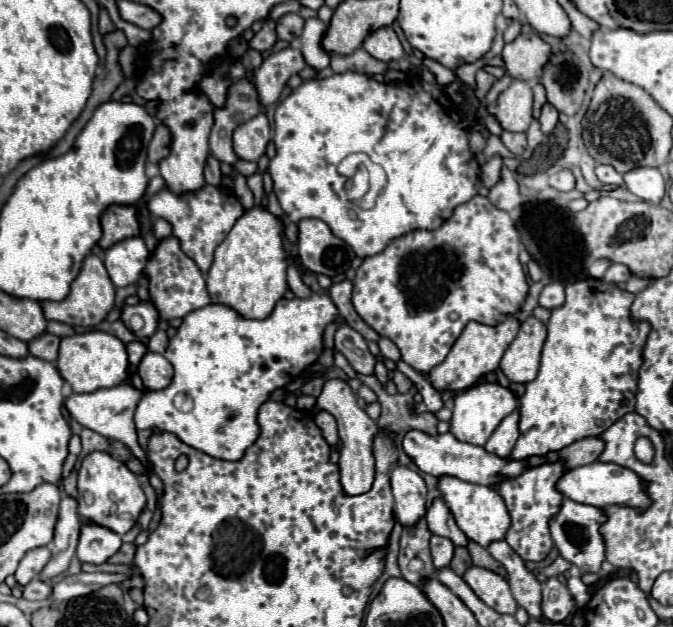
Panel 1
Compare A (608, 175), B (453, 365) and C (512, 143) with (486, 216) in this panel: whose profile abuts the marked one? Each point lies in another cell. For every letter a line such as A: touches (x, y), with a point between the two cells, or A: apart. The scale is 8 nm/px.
A: apart
B: touches (461, 333)
C: apart

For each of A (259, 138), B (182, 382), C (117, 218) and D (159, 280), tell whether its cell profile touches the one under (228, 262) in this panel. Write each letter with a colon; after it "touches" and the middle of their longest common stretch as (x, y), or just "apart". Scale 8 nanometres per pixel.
A: apart
B: touches (246, 317)
C: apart
D: touches (206, 289)

